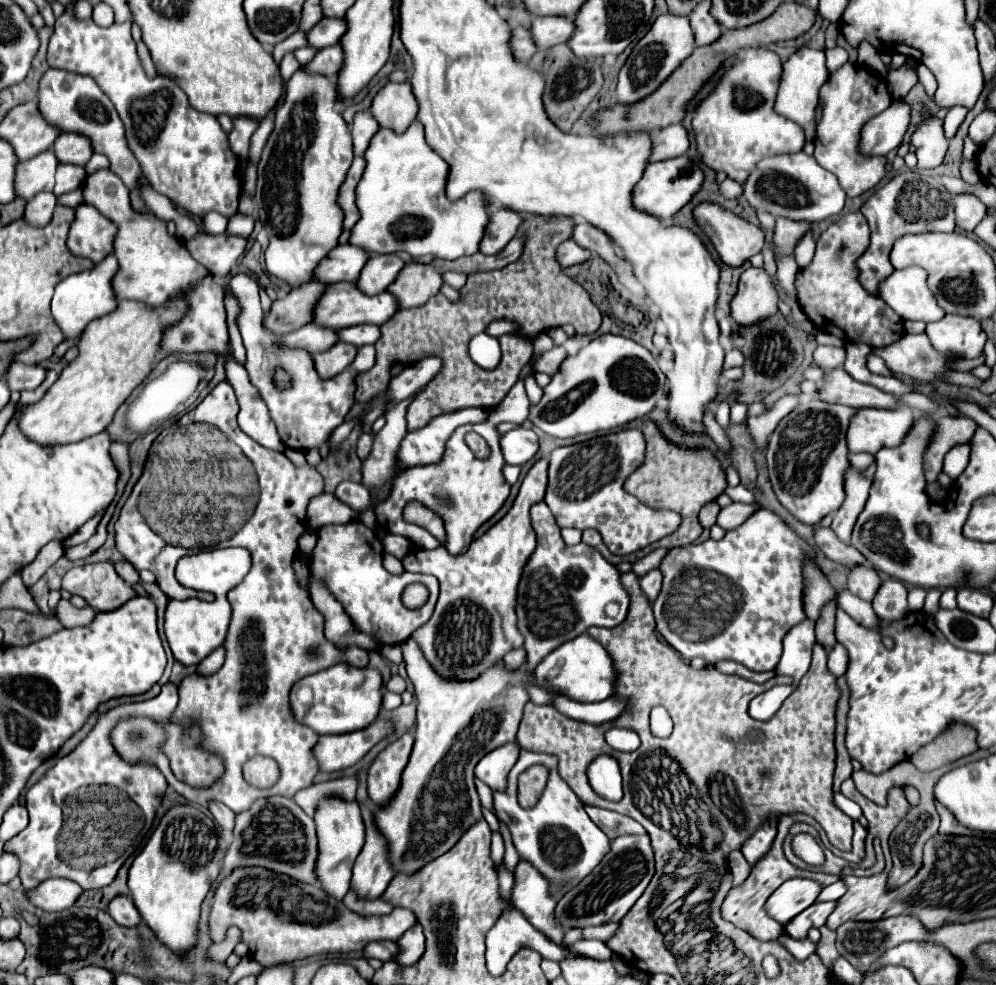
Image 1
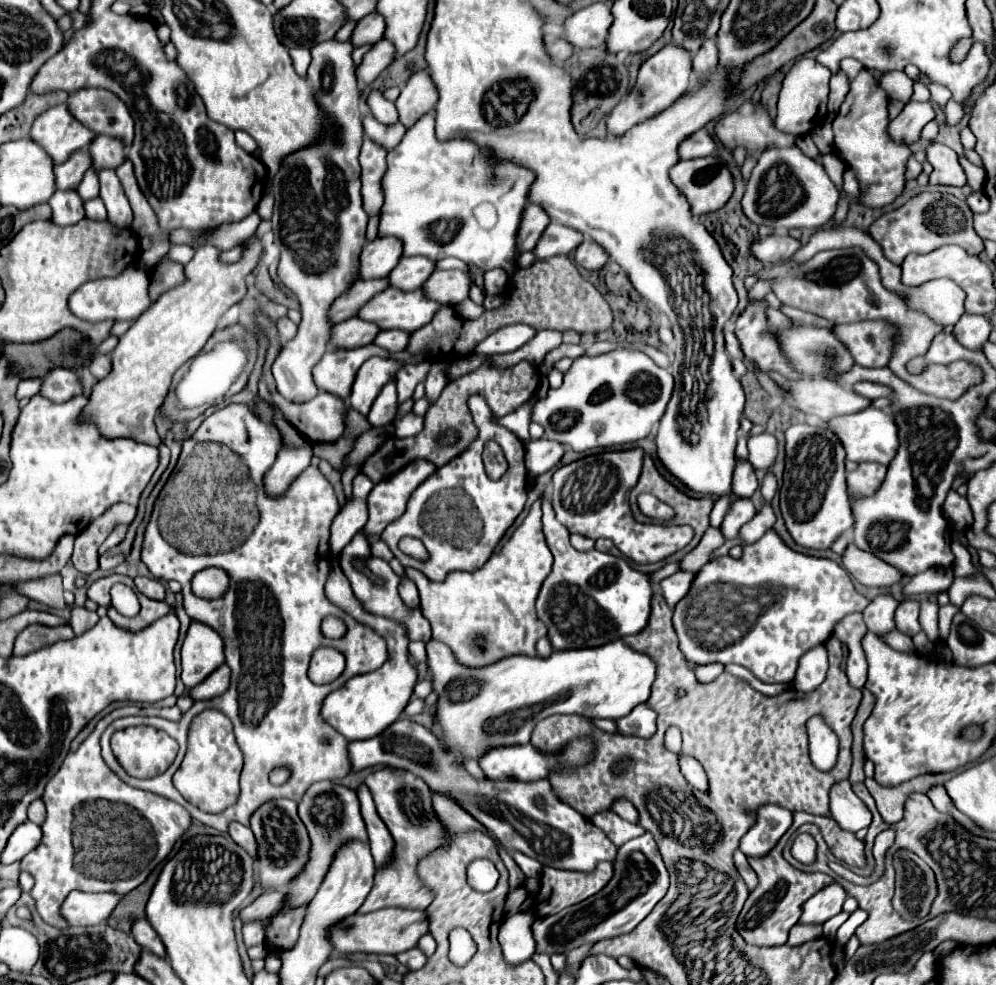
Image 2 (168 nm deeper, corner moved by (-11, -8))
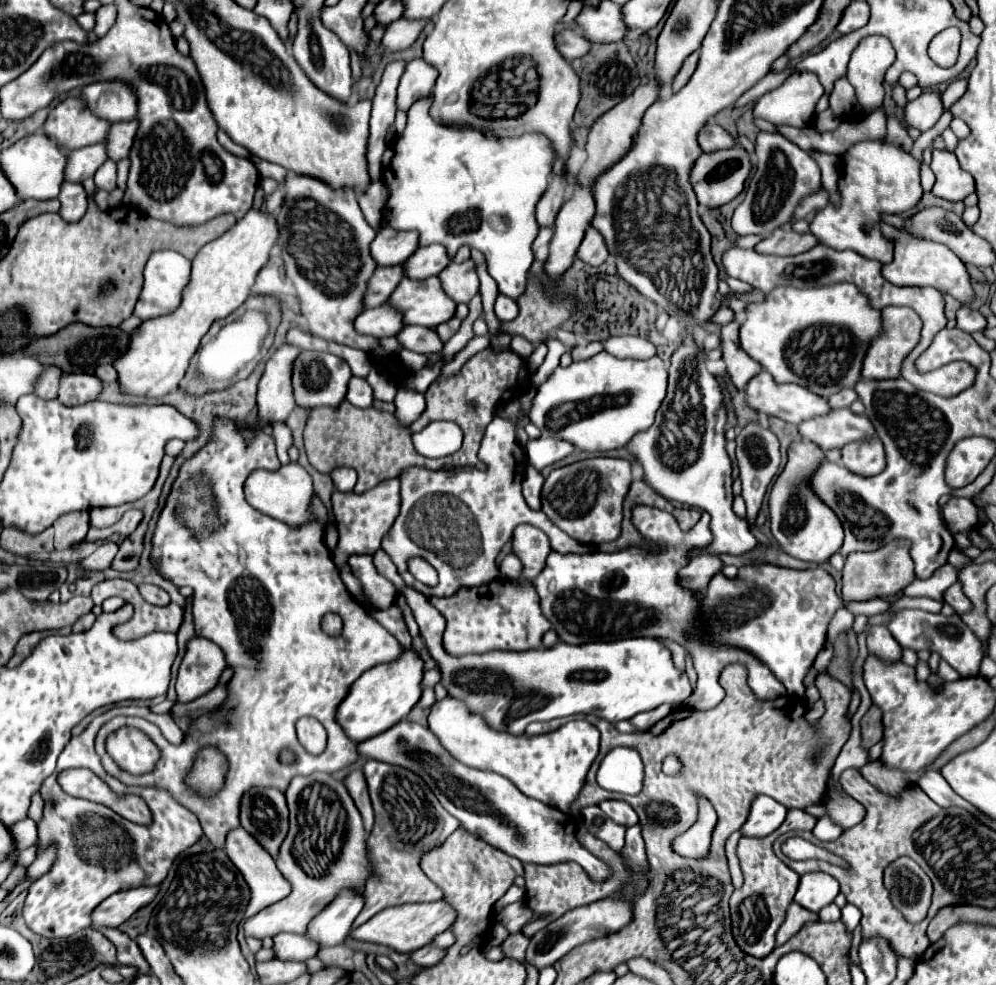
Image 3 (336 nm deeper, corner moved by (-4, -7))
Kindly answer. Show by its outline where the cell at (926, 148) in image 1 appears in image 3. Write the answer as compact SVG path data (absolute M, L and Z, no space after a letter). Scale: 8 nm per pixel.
M933 149L931 169L937 177L933 195L947 201L963 201L967 195L975 191L975 179L967 171L961 169L957 157L951 151Z

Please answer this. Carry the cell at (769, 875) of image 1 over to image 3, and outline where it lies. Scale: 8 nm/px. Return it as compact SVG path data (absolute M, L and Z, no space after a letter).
M789 809L787 819L783 821L783 825L773 831L767 837L743 837L739 841L737 847L737 855L741 861L741 869L745 875L745 883L741 889L733 891L731 899L729 899L729 907L731 907L731 927L733 927L733 939L739 945L739 949L751 957L763 959L765 955L769 955L769 951L773 951L775 947L775 933L779 929L779 925L785 919L785 911L789 907L789 903L795 897L797 885L799 885L799 875L795 871L791 871L783 861L779 861L773 855L773 841L791 831L793 827L803 827L802 830L811 831L815 827L817 819L807 815L801 809Z

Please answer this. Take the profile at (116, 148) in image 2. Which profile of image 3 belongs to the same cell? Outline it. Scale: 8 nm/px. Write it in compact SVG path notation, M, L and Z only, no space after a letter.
M137 119L133 121L121 121L113 123L109 137L107 137L107 147L109 147L109 159L119 161L129 157L129 149L133 145L137 133Z

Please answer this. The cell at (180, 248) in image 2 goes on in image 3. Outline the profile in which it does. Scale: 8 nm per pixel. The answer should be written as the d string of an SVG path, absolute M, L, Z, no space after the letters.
M155 251L145 265L145 285L143 285L143 291L139 295L133 315L141 319L149 319L149 317L161 317L165 313L175 311L181 305L181 291L183 287L187 287L189 275L191 275L189 259L185 259L177 251Z

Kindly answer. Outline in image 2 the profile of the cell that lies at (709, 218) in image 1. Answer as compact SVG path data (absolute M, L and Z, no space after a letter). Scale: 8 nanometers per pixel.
M772 234L766 238L758 238L752 242L752 256L764 264L790 260L794 252L800 248L800 242L786 236L786 234Z

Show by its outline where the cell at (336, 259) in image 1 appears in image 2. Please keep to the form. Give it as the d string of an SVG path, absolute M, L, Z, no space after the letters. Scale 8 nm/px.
M376 238L374 242L368 242L362 248L360 254L360 280L374 280L374 278L386 278L388 272L396 266L396 262L402 256L402 242L398 238Z

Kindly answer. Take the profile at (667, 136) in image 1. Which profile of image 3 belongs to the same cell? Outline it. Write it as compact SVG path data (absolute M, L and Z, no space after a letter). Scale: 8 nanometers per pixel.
M711 121L701 129L699 145L705 153L709 153L709 151L717 151L717 149L729 149L735 145L735 141L729 135L729 131L725 131L721 125Z

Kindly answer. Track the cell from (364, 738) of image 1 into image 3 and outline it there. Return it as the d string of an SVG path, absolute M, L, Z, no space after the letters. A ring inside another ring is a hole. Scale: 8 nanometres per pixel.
M401 721L385 733L359 743L359 755L393 763L417 773L431 787L441 805L459 819L461 827L495 849L521 859L521 863L555 865L563 861L575 861L595 883L607 881L613 875L611 867L603 859L597 859L575 839L577 825L569 815L547 807L541 801L525 797L509 779L493 771L479 771L459 763L423 725ZM571 825L573 833L567 835L565 829Z

